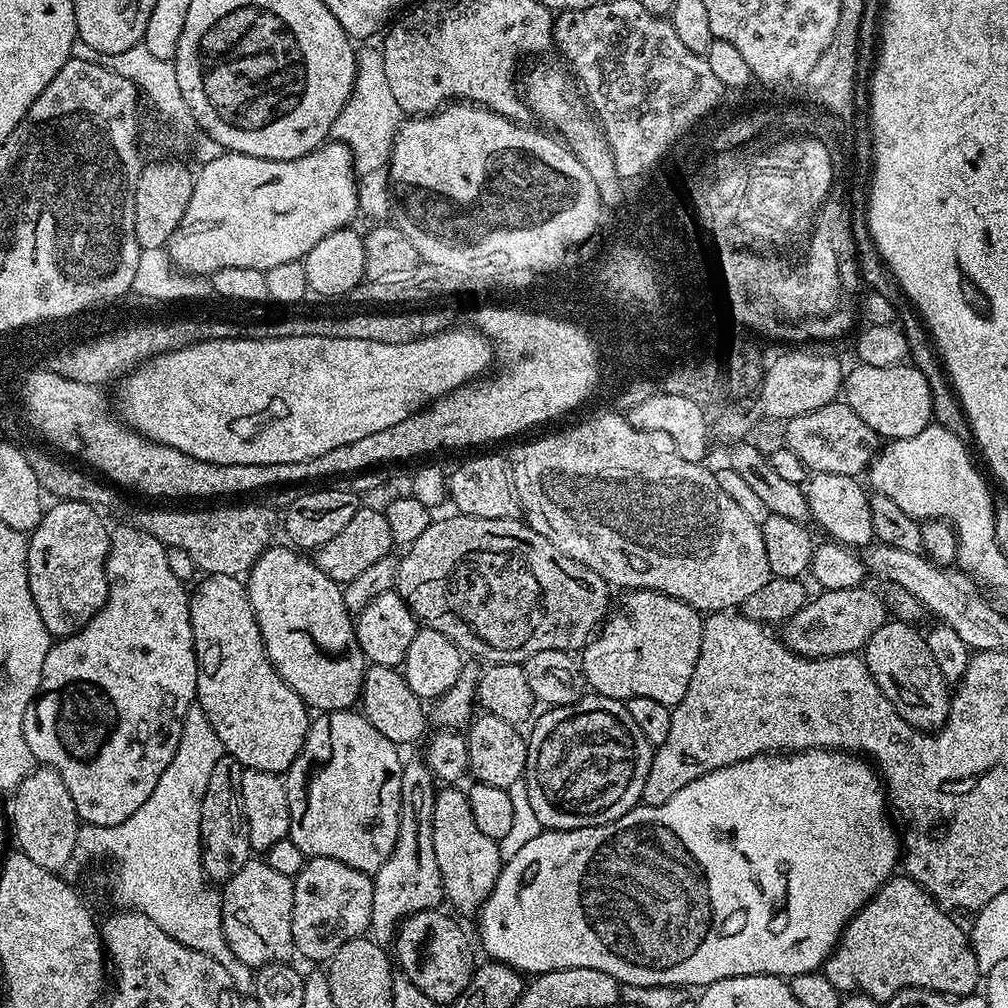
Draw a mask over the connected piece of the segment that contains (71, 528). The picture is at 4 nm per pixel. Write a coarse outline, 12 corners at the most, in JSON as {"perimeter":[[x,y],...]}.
{"perimeter":[[64,498],[28,536],[34,606],[72,636],[108,597],[109,525]]}

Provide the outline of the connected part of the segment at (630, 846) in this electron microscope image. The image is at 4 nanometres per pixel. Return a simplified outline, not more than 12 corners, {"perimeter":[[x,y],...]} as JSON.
{"perimeter":[[751,756],[541,830],[521,974],[823,969],[902,856],[877,769]]}

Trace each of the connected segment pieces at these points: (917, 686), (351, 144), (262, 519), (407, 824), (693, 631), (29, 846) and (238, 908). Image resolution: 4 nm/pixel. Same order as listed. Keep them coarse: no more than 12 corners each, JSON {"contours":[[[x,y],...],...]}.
{"contours":[[[889,619],[862,659],[912,728],[948,721],[950,682],[925,633]],[[359,49],[331,139],[357,173],[391,161],[402,113],[384,53]],[[264,504],[150,510],[137,525],[205,575],[251,571],[280,520]],[[402,770],[394,850],[372,876],[371,939],[445,899],[434,858],[437,781]],[[629,591],[582,649],[593,693],[675,706],[706,624]],[[53,768],[16,787],[10,832],[42,870],[60,874],[81,826]],[[250,858],[220,892],[253,970],[293,955],[293,877]]]}

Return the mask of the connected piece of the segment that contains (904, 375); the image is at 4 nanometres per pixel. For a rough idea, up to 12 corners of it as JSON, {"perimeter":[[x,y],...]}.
{"perimeter":[[855,365],[842,400],[885,441],[932,418],[915,366]]}

